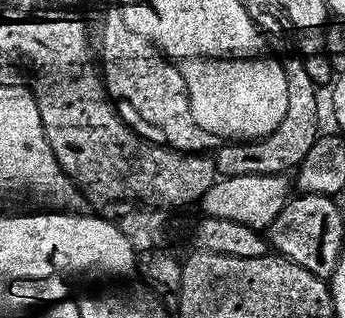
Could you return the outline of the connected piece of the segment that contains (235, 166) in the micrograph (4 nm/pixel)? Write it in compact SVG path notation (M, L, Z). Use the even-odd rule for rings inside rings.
M300 56L280 58L283 71L287 75L287 115L283 123L275 127L265 137L256 141L226 140L212 154L213 167L223 177L231 175L285 175L296 170L299 163L307 156L307 151L315 144L321 125L321 113L317 110L317 93L319 86L307 75L307 67Z

